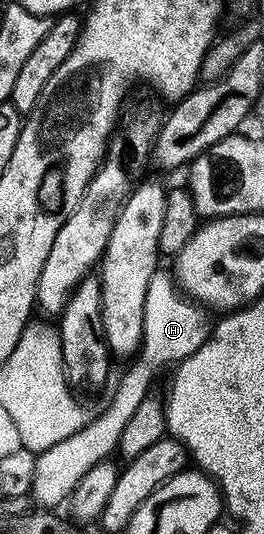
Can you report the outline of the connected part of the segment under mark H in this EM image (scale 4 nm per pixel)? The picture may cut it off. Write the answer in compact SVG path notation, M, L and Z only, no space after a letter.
M159 268L152 275L151 282L147 286L146 301L144 302L143 314L143 340L136 356L130 361L130 368L121 376L121 389L113 396L113 401L98 414L88 421L87 424L75 434L71 434L69 438L63 439L58 445L51 446L46 452L40 453L36 457L34 482L31 491L32 498L38 500L40 507L45 510L53 510L61 504L65 499L72 497L76 490L76 486L80 479L93 466L101 461L108 461L110 457L118 451L120 435L123 434L123 428L127 426L127 422L131 419L131 414L139 408L139 404L143 402L149 393L152 391L153 380L161 368L178 364L185 360L195 352L206 340L209 333L209 321L207 322L204 314L204 309L197 305L194 301L189 300L180 288L177 286L176 279L173 274L166 269Z

